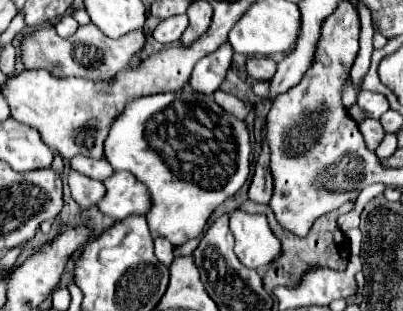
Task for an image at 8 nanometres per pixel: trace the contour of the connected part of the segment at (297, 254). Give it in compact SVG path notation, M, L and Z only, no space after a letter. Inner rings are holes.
M343 209L331 211L327 215L321 215L307 237L297 237L291 231L283 229L277 221L271 223L273 233L277 235L277 239L283 245L283 253L271 263L271 271L273 275L263 275L263 287L267 291L273 291L273 287L277 285L295 285L303 279L303 275L315 267L331 267L331 269L345 269L347 261L349 261L349 245L345 235L341 233L341 229L337 231L337 217L343 213Z

